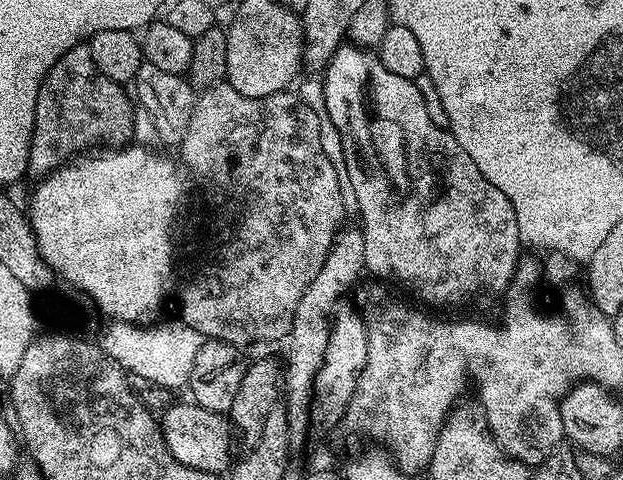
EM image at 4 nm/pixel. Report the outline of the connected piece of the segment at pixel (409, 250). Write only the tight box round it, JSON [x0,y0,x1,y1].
[322,42,523,304]

